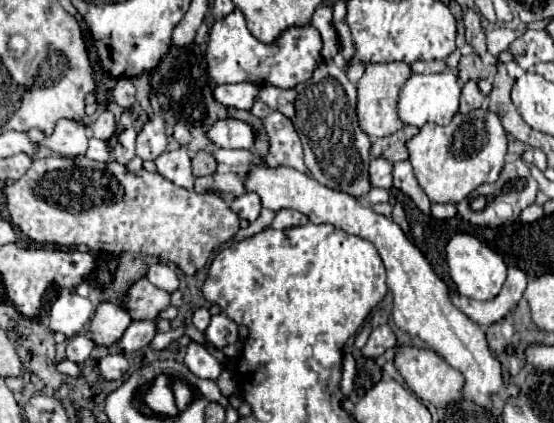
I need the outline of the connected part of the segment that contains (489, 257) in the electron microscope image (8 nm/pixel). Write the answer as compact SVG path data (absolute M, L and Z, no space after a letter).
M456 234L446 246L446 260L450 268L450 276L458 286L458 294L466 294L472 300L492 300L498 296L504 280L506 280L506 264L502 256L482 244L478 238L470 234Z

